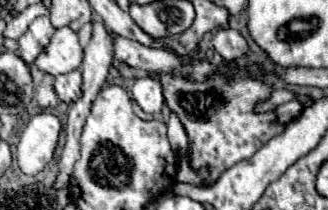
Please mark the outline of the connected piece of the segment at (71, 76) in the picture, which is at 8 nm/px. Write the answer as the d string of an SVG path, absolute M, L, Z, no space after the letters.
M72 70L68 74L60 74L54 78L54 90L62 102L70 104L82 94L82 74L80 70Z

